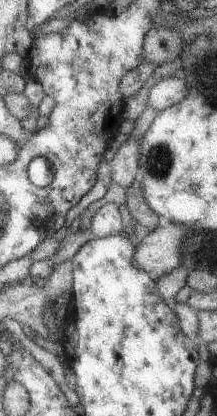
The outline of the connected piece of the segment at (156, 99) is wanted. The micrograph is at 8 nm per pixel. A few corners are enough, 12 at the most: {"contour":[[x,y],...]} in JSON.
{"contour":[[183,79],[150,84],[147,107],[160,112],[187,95]]}

